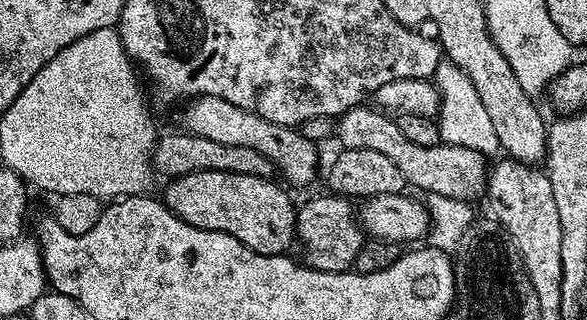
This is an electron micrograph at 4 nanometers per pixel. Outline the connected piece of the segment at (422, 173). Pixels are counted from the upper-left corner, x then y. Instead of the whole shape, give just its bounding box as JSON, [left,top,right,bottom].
[337,105,489,202]

